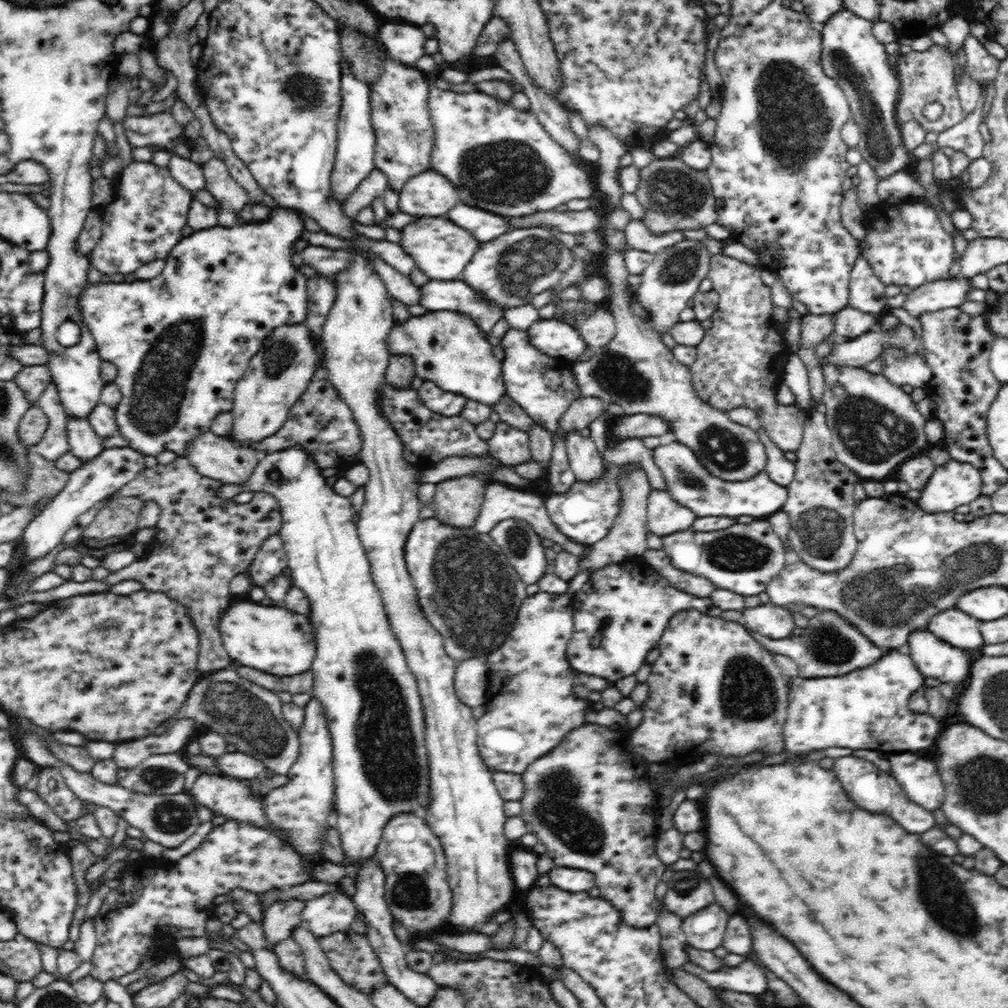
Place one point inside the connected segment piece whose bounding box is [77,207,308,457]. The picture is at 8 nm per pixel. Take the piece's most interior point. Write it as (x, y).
(181, 341)

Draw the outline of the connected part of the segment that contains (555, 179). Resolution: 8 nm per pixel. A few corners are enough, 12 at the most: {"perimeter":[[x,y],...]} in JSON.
{"perimeter":[[429,81],[430,169],[500,216],[592,198],[544,130]]}

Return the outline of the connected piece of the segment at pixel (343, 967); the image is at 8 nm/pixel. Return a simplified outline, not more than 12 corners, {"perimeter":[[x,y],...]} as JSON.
{"perimeter":[[366,935],[318,938],[332,971],[370,996],[389,982]]}

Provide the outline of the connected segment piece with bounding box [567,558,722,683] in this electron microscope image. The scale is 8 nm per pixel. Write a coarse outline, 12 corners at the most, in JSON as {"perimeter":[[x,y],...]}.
{"perimeter":[[641,558],[590,573],[571,598],[567,657],[635,675],[676,613],[719,617]]}

